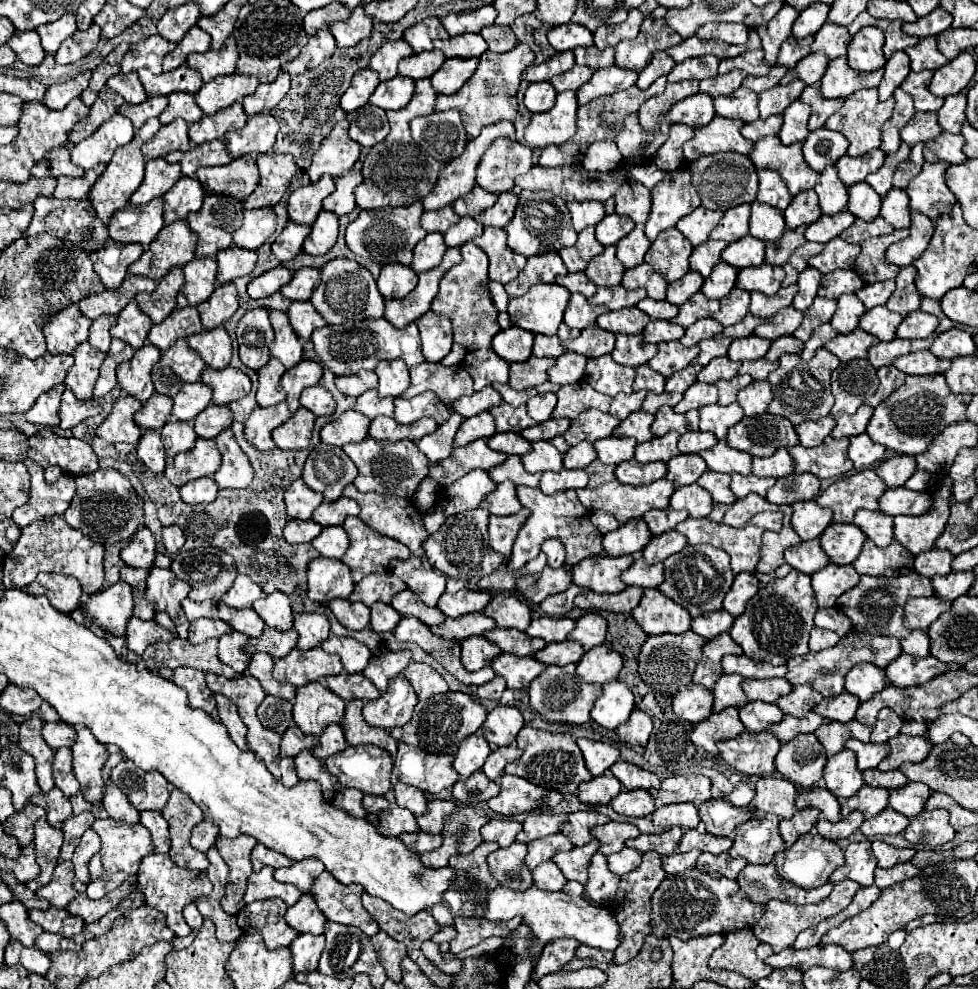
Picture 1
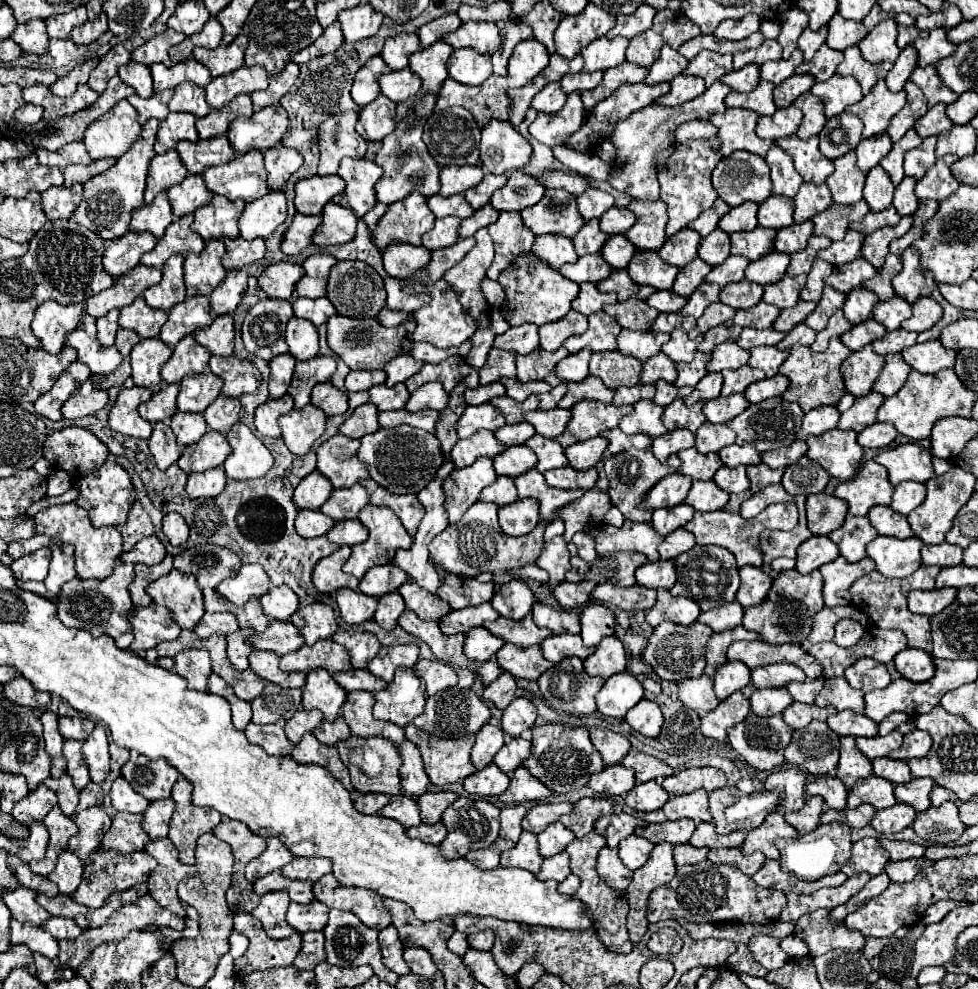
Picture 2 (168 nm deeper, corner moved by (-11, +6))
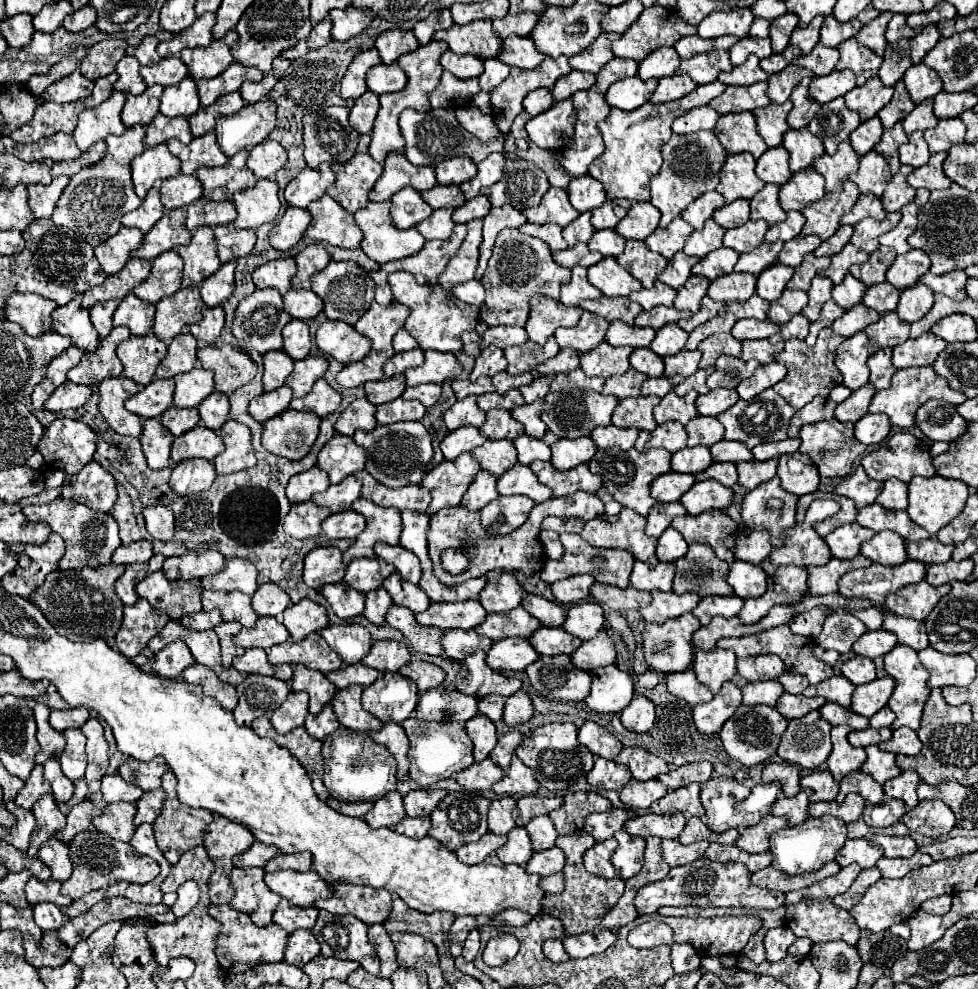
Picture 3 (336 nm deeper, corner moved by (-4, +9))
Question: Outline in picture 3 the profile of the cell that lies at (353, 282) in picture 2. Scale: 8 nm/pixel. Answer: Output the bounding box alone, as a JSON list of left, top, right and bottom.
[312,260,376,324]

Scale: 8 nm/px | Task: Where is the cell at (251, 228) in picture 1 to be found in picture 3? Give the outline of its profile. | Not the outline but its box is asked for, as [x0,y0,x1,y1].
[232,180,280,230]

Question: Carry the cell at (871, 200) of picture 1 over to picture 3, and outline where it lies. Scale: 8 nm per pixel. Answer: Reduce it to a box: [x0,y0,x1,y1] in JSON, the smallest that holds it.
[850,150,892,198]

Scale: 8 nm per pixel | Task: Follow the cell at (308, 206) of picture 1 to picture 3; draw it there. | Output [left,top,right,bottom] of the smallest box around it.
[284,164,336,208]

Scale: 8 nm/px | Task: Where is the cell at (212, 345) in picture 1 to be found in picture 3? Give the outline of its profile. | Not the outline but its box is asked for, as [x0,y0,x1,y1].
[190,306,224,344]

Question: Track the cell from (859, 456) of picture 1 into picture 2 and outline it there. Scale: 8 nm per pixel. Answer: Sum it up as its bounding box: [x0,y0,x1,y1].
[859,423,897,449]

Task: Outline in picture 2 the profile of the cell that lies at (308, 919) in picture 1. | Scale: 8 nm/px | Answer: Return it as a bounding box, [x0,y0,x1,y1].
[287,901,329,933]

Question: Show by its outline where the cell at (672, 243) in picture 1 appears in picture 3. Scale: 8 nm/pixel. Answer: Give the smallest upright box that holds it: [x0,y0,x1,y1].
[646,218,694,258]

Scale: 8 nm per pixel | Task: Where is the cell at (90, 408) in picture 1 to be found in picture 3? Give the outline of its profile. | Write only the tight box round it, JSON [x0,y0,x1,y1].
[44,382,92,412]

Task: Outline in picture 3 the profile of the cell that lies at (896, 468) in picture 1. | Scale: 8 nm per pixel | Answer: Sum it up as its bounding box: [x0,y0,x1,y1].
[862,432,936,482]

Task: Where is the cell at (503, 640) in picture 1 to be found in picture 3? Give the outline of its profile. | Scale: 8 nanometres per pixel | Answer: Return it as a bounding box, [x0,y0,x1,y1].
[474,606,542,640]

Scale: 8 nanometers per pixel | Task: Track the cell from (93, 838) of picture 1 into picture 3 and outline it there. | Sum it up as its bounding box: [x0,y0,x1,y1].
[62,828,160,900]

